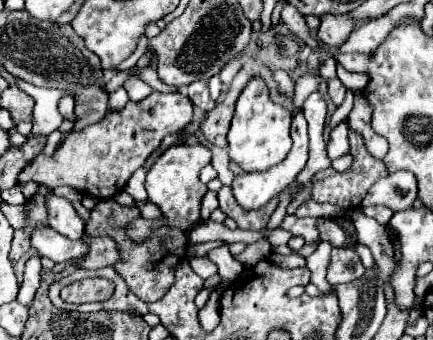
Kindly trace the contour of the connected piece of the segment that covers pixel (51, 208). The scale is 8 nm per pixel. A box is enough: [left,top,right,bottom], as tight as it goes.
[45,194,85,240]

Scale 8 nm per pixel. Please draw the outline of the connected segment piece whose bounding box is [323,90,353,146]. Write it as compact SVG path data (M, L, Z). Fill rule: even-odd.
M347 90L347 98L345 98L345 102L333 112L333 116L327 120L327 124L325 124L325 132L323 132L323 140L325 140L325 146L329 144L329 134L331 134L331 130L335 128L335 126L339 126L347 116L349 116L349 112L351 112L351 108L353 108L353 92L351 90Z

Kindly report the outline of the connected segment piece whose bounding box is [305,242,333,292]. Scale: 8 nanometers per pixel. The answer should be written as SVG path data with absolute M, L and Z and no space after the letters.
M321 242L319 248L307 256L307 270L311 272L311 282L321 288L321 290L327 290L331 292L331 284L327 282L325 274L327 274L327 266L329 266L329 260L331 260L332 246L329 242Z

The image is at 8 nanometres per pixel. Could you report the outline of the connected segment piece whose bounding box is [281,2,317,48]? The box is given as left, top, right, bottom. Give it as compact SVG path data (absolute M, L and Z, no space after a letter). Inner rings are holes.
M285 2L283 4L283 10L281 10L281 20L289 26L289 30L297 36L297 38L301 38L305 44L309 44L311 48L317 48L317 42L311 38L311 34L309 34L309 28L307 28L307 24L305 24L305 18L289 4L289 2Z

